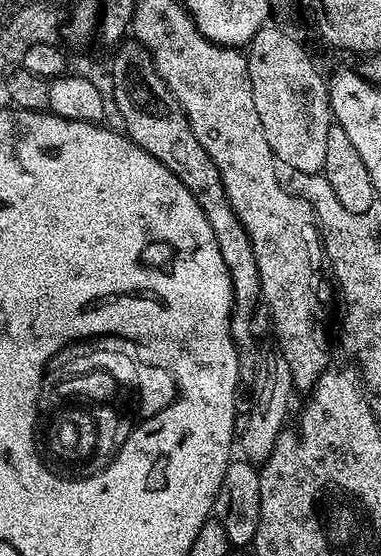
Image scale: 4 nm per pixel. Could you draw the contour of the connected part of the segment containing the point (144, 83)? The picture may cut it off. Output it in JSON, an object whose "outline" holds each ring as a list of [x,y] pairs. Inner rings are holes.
{"outline":[[[126,39],[113,53],[114,62],[109,62],[108,68],[114,80],[116,104],[123,115],[125,136],[148,151],[148,155],[164,163],[164,167],[168,167],[168,171],[175,173],[180,183],[192,191],[196,203],[200,203],[204,211],[204,219],[208,219],[208,227],[212,227],[212,235],[216,235],[216,247],[220,247],[220,256],[224,258],[224,267],[230,276],[234,296],[234,304],[230,307],[230,333],[234,336],[234,346],[238,352],[238,384],[252,387],[258,382],[260,364],[260,341],[254,334],[252,317],[260,305],[262,288],[260,267],[256,267],[256,255],[252,253],[248,231],[244,231],[240,219],[236,219],[236,211],[232,211],[228,203],[220,171],[216,171],[216,163],[212,163],[208,151],[200,147],[180,103],[159,79],[148,50],[139,42]]]}

